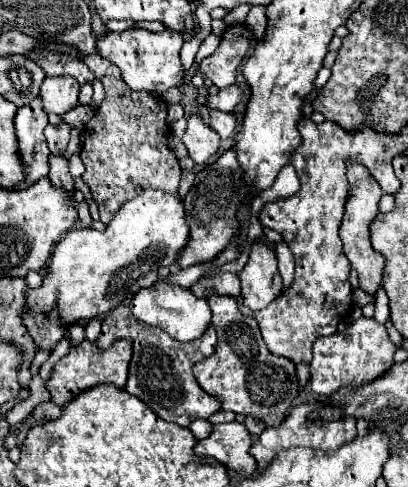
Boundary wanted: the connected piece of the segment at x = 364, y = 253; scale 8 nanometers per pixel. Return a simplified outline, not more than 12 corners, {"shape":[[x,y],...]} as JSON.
{"shape":[[356,160],[346,168],[340,224],[358,286],[374,294],[384,258],[370,244],[384,190]]}

